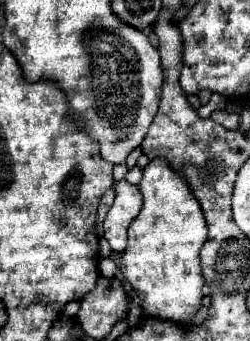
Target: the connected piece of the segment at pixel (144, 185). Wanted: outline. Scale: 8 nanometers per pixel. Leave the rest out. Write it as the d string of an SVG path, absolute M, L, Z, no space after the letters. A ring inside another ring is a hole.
M162 157L150 159L138 187L144 195L144 207L128 227L128 247L120 259L120 269L126 281L142 293L142 307L148 315L190 325L190 319L204 297L198 253L208 237L206 219L198 199L190 193L190 185L186 185L182 171L176 171Z

